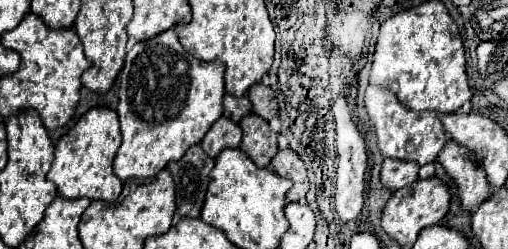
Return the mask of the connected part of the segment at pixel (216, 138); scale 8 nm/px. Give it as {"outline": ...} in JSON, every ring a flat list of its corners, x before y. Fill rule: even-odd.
{"outline":[[221,117,215,121,211,131,203,137,201,147,211,159,215,159,223,149,237,149,239,143,241,143,239,125,229,121,227,117]]}

